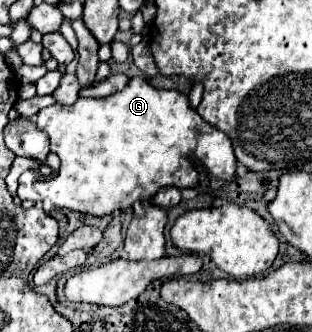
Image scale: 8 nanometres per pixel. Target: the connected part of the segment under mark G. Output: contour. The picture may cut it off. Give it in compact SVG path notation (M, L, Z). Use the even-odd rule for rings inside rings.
M135 76L135 78L129 78L129 84L121 90L121 92L115 92L107 98L79 98L73 106L61 106L61 104L53 104L53 106L47 106L43 110L39 110L37 114L37 126L41 130L45 130L51 138L51 152L55 152L59 158L61 158L61 170L59 170L59 176L55 176L53 180L40 181L34 179L34 171L27 170L19 177L19 185L17 194L21 200L35 200L35 202L41 202L41 200L51 200L55 206L59 208L71 208L71 210L79 210L83 214L93 214L93 216L109 216L109 214L115 214L117 210L125 210L125 208L131 208L133 202L141 200L151 200L155 196L155 192L163 186L175 186L175 188L195 188L199 184L199 174L193 166L193 160L197 158L209 174L217 176L219 180L233 180L235 176L235 154L233 154L233 148L231 148L231 142L229 142L229 136L223 134L221 130L213 128L211 124L207 124L191 106L189 106L189 100L185 94L177 94L175 90L157 90L153 88L143 76Z

